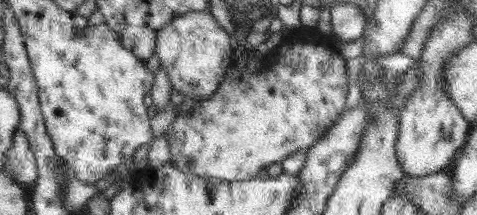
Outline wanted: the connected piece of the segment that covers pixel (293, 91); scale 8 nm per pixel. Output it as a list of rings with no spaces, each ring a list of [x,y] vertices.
[[[231,37],[231,48],[235,63],[226,70],[218,89],[207,100],[194,105],[189,113],[175,114],[174,122],[169,124],[163,134],[170,146],[169,161],[182,173],[234,182],[256,178],[271,163],[283,161],[297,150],[306,152],[314,143],[318,143],[318,139],[324,139],[338,116],[347,109],[348,76],[345,60],[336,58],[332,51],[326,51],[318,43],[316,46],[314,43],[294,43],[288,51],[268,61],[268,70],[263,68],[257,74],[248,72],[243,66],[252,53],[247,40]]]

